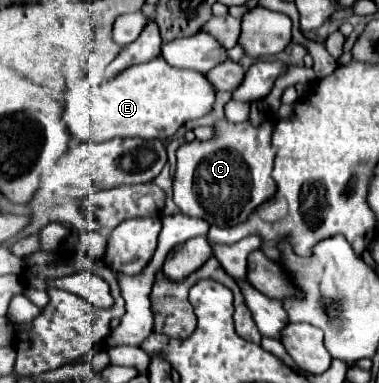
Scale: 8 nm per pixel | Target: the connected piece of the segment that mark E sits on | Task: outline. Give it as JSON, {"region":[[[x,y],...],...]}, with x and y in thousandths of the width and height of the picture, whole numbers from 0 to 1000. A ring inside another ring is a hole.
{"region":[[[430,146],[398,162],[325,183],[309,204],[251,214],[230,240],[230,303],[240,350],[235,366],[277,371],[293,360],[451,360],[488,319],[520,313],[562,287],[567,230],[541,193],[515,183],[472,183],[446,172]]]}

